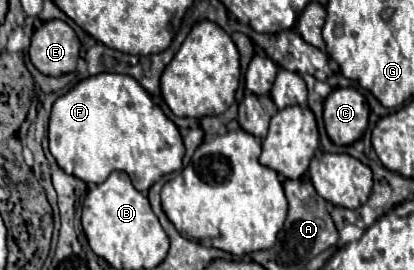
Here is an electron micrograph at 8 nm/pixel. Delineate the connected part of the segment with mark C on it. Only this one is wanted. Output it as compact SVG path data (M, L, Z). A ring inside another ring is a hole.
M335 88L325 98L323 118L331 142L347 146L363 136L369 122L369 106L357 88Z

